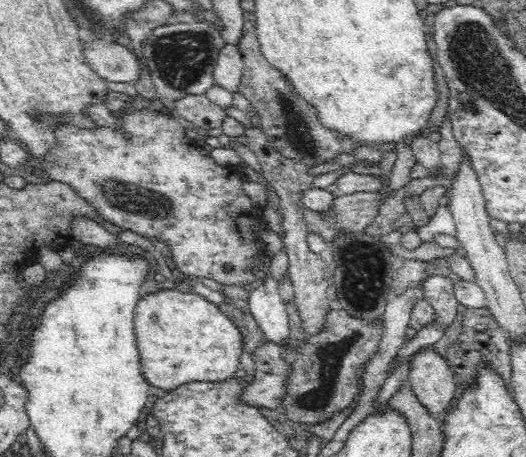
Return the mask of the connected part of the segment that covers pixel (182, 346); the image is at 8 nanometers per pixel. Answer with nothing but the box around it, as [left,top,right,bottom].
[134,289,246,390]

